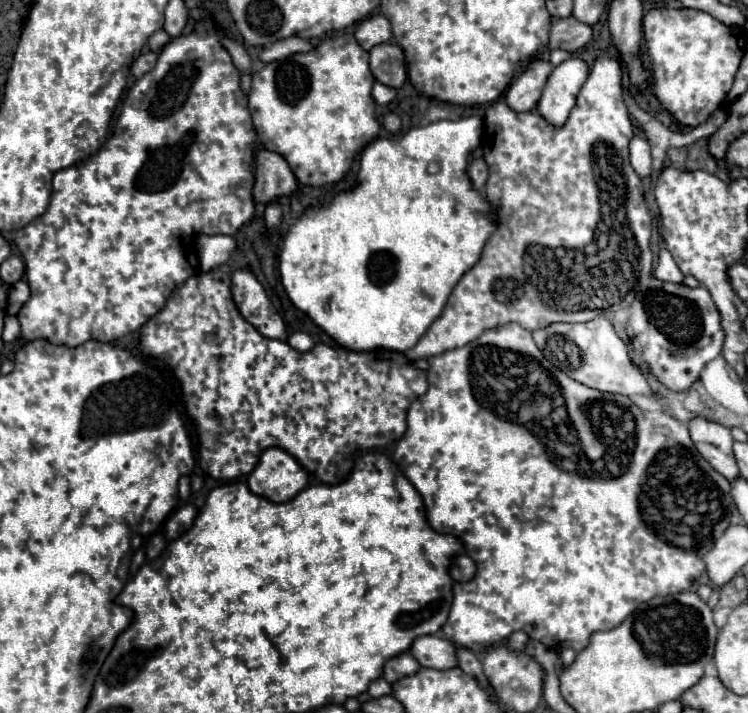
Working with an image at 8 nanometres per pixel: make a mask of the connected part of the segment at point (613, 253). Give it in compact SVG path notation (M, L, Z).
M609 49L607 55L595 61L587 83L577 95L577 105L561 129L553 129L533 111L511 111L503 99L489 105L485 111L483 139L483 157L489 167L485 199L495 207L499 223L487 239L481 259L453 287L439 319L435 319L423 339L407 351L411 361L463 347L485 329L509 321L535 331L555 321L589 321L597 311L619 311L635 299L633 293L639 279L647 277L653 267L649 247L651 215L645 205L643 183L629 161L633 125L623 101L621 73L621 61Z

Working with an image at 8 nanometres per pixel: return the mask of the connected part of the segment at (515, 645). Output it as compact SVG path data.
M517 631L517 633L513 633L513 635L509 637L509 647L515 649L515 651L523 651L527 643L529 643L529 637L527 637L527 633L523 633L523 631Z

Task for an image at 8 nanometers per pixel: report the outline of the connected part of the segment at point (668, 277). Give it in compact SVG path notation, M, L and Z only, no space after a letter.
M661 249L659 253L659 263L655 267L655 277L661 281L671 281L671 283L683 283L683 273L675 265L671 253L667 249Z

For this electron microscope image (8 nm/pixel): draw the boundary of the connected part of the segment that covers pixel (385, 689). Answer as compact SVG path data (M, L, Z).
M383 677L375 679L375 681L369 685L369 695L371 695L371 697L383 697L383 695L389 695L389 693L391 693L391 685L389 685Z

